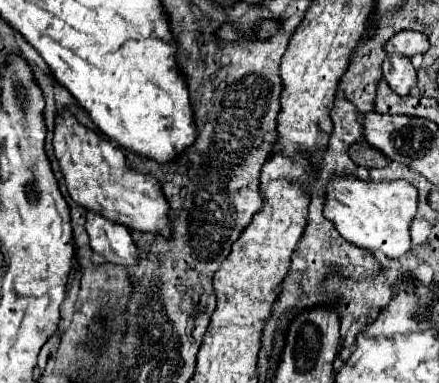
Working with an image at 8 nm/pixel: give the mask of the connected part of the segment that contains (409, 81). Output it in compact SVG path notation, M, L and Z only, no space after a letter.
M390 55L384 59L382 63L382 77L384 81L390 85L390 89L396 95L408 95L410 89L416 85L418 77L416 77L416 69L412 67L408 57L398 57L398 55Z

